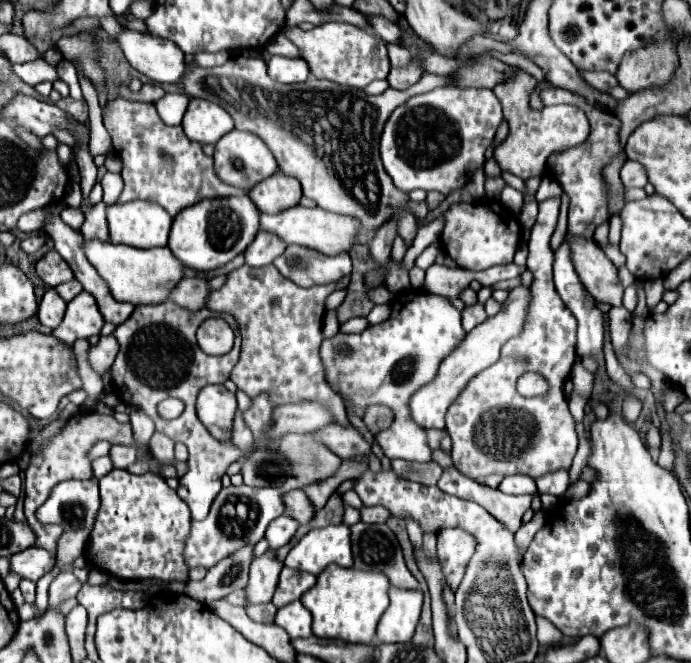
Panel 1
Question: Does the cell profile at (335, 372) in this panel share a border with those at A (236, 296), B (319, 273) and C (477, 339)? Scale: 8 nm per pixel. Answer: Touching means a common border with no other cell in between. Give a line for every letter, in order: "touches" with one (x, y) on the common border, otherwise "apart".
A: touches (325, 373)
B: apart
C: touches (428, 383)

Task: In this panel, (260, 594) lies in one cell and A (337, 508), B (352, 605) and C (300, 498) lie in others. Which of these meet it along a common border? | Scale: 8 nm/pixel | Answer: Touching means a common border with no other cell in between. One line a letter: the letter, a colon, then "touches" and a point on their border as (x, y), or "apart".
A: touches (278, 557)
B: apart
C: apart

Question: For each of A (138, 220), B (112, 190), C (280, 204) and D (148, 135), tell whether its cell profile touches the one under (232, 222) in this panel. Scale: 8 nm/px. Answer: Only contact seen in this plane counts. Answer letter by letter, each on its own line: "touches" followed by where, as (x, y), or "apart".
A: touches (169, 230)
B: apart
C: touches (253, 202)
D: touches (208, 198)

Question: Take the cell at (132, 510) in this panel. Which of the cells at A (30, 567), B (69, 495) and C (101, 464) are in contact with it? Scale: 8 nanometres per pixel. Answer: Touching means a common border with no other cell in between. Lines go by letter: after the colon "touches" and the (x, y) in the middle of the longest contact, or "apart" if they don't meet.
A: apart
B: touches (99, 506)
C: touches (105, 474)

